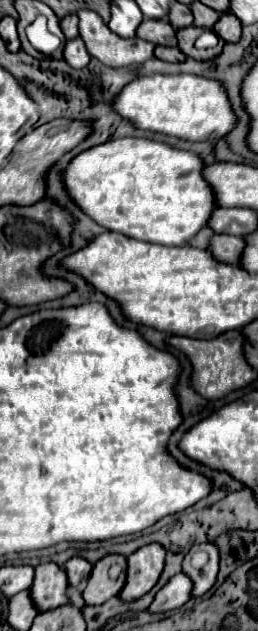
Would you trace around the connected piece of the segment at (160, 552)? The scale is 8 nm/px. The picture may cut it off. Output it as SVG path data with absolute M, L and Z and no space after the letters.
M149 544L133 552L127 558L127 578L123 590L119 592L119 598L125 602L133 602L147 594L161 576L163 560L165 550L159 544Z

